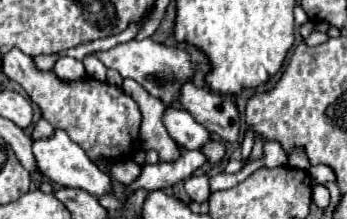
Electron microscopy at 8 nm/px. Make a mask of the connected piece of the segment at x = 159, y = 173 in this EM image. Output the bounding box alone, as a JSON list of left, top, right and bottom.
[126,150,206,194]

